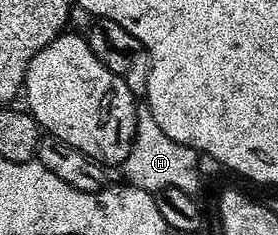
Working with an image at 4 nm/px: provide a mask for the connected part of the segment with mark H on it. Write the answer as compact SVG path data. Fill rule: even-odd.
M140 102L136 111L136 134L133 136L131 151L121 164L124 180L140 189L156 193L165 188L177 188L189 194L196 194L200 183L203 183L198 171L198 150L176 143L168 138L151 114L148 102Z

